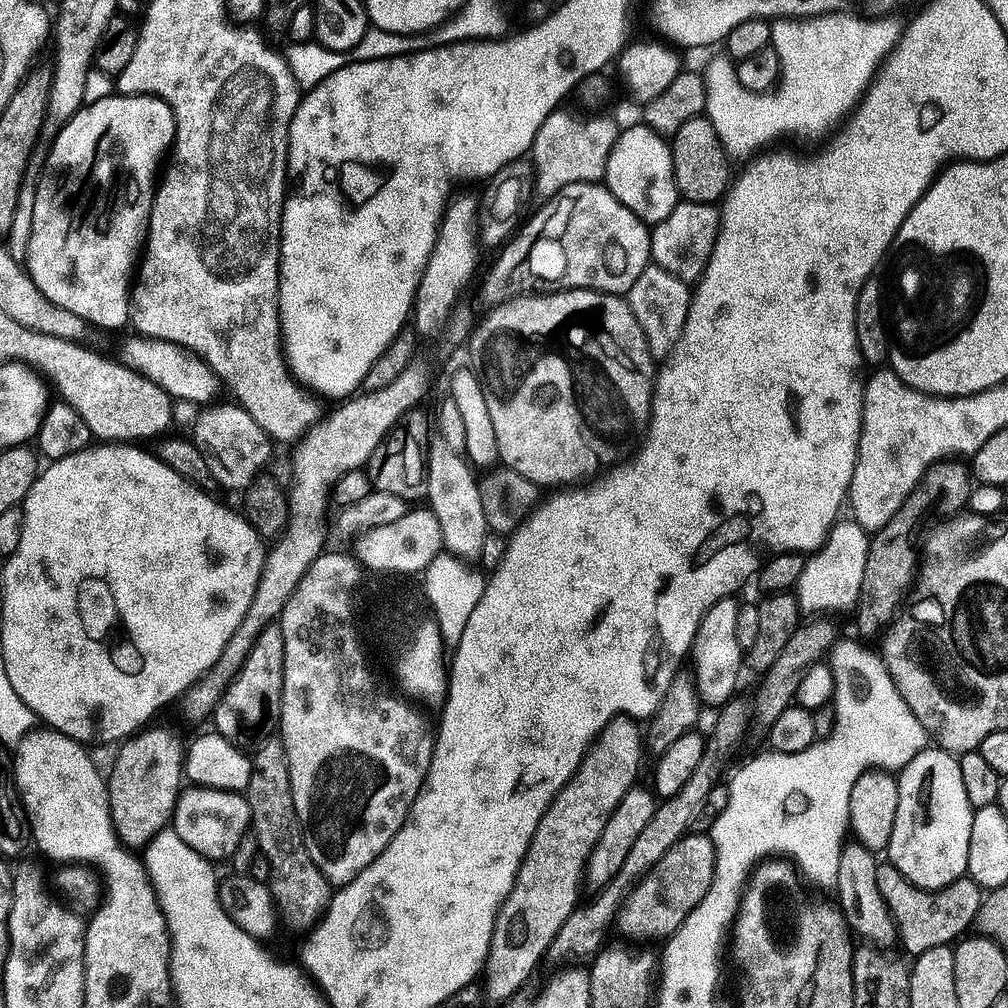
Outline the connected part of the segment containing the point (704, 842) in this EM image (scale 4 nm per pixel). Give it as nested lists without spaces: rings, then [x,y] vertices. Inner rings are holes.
[[[689,834],[678,842],[678,846],[674,846],[666,854],[666,858],[662,858],[662,862],[658,862],[658,866],[649,872],[628,896],[628,900],[621,908],[618,915],[618,932],[624,936],[629,936],[632,940],[661,940],[667,941],[676,931],[686,922],[686,918],[690,918],[690,914],[695,908],[701,904],[706,898],[706,894],[712,889],[716,883],[716,846],[712,841],[711,835],[695,836]]]

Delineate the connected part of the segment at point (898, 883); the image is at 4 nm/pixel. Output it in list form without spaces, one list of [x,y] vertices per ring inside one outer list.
[[[891,862],[881,863],[878,867],[878,890],[882,890],[882,898],[892,911],[897,931],[903,935],[905,932],[920,950],[952,946],[965,934],[971,933],[986,895],[985,889],[971,878],[954,882],[941,892],[923,892],[909,884],[907,878]]]

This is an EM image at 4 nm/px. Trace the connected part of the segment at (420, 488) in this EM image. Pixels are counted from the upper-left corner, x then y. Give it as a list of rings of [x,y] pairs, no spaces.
[[[422,411],[409,412],[384,441],[382,447],[372,455],[366,471],[372,480],[372,487],[375,491],[382,494],[394,494],[395,497],[409,502],[425,499],[428,479],[428,450],[433,433],[431,434],[432,428],[428,425],[428,416]]]

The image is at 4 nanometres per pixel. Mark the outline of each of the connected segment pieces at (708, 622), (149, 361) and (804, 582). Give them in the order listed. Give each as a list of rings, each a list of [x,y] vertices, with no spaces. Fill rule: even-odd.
[[[736,598],[719,600],[706,614],[700,624],[696,640],[692,643],[690,664],[694,669],[696,690],[701,701],[714,708],[723,707],[736,695],[736,687],[740,684],[740,667],[746,664],[746,650],[738,642],[738,614],[741,601]]]
[[[134,336],[134,339],[127,342],[121,359],[128,367],[154,382],[177,401],[184,400],[192,404],[200,404],[199,406],[208,406],[217,401],[218,392],[220,390],[222,392],[224,388],[223,381],[196,353],[165,340]]]
[[[854,520],[837,521],[832,529],[832,535],[828,543],[815,553],[806,563],[802,578],[796,587],[796,597],[801,611],[808,616],[824,616],[832,614],[828,612],[848,612],[855,611],[861,603],[864,574],[866,574],[866,564],[868,564],[868,554],[871,537],[860,524]]]

